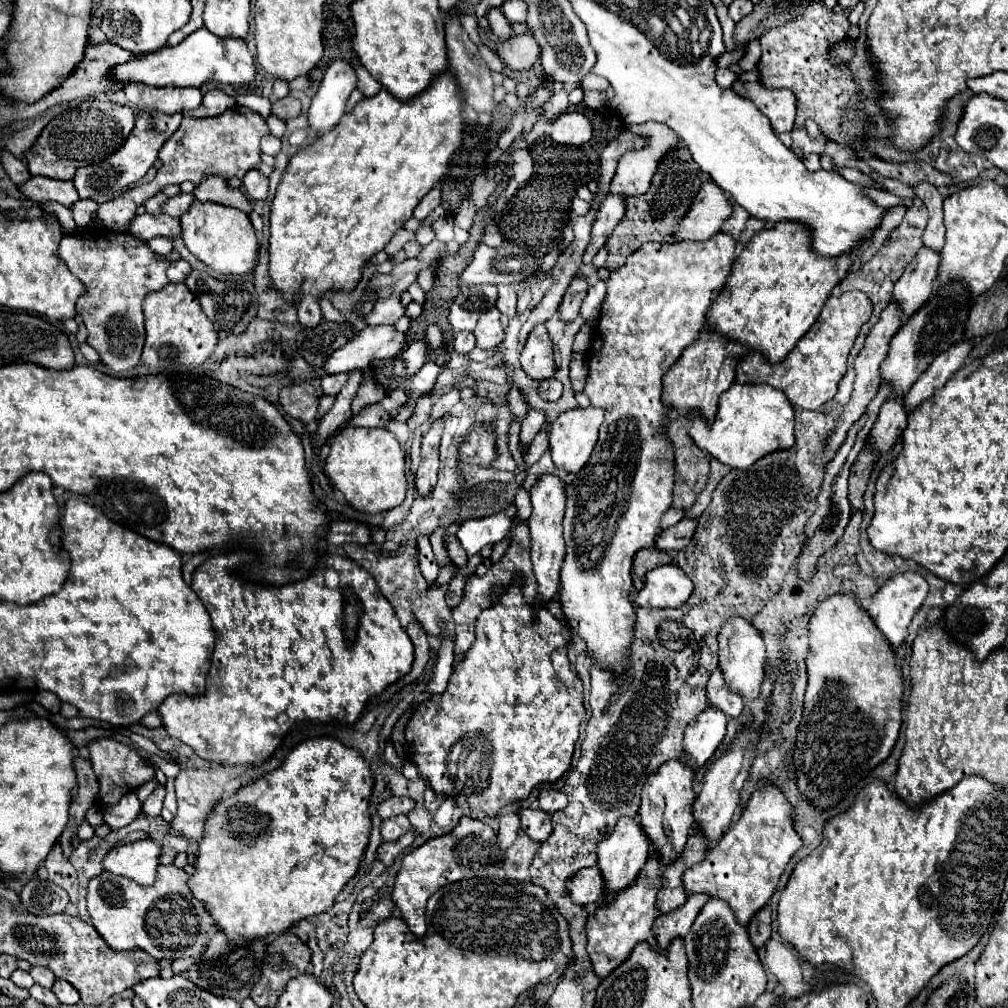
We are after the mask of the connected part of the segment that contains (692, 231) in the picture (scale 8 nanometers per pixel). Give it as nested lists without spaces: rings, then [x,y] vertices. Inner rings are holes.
[[[712,180],[702,184],[700,192],[694,198],[690,212],[678,224],[678,240],[708,240],[720,232],[722,222],[732,214],[732,204]]]

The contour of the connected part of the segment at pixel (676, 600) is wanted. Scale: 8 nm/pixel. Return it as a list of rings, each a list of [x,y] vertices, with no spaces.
[[[666,564],[646,574],[644,588],[636,592],[634,602],[642,608],[680,608],[692,594],[692,580],[676,566]]]

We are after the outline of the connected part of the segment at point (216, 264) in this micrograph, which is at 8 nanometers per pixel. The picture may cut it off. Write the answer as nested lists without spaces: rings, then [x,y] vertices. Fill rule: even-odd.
[[[194,200],[188,212],[180,216],[180,224],[186,248],[206,266],[214,268],[220,274],[248,274],[254,270],[260,244],[246,212],[216,202]]]

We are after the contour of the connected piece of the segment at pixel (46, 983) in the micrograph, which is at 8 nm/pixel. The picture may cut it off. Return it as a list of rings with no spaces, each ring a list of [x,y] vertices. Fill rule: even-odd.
[[[34,966],[34,968],[30,970],[30,976],[34,978],[36,984],[40,984],[40,986],[44,986],[44,988],[52,988],[54,982],[56,982],[54,974],[52,974],[48,968],[42,968],[42,966]]]

